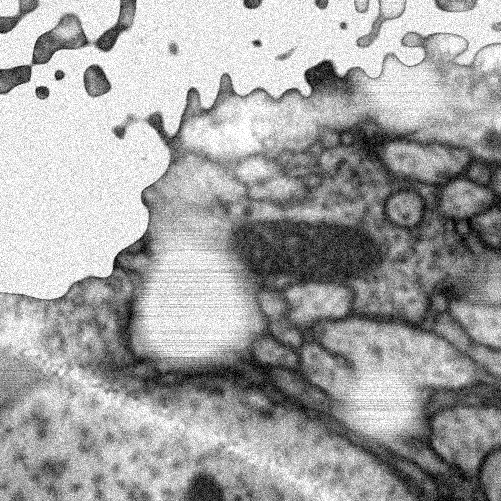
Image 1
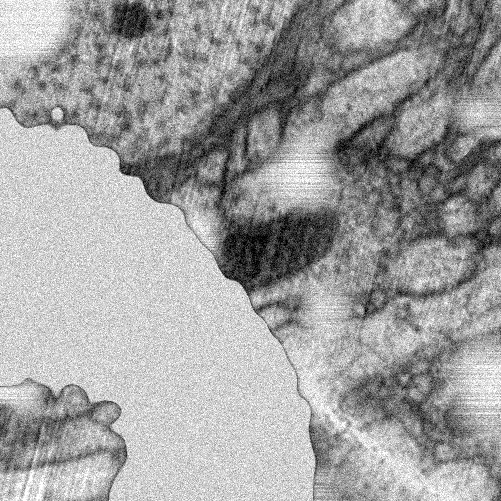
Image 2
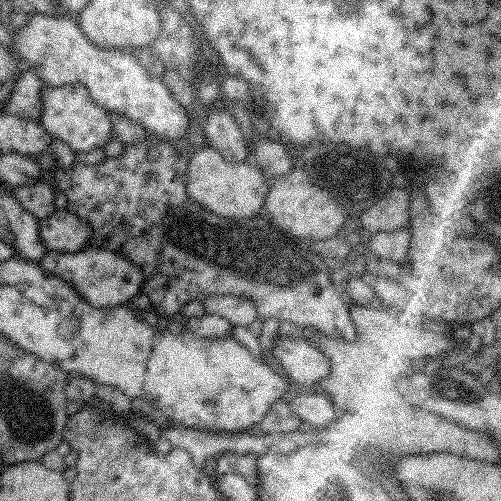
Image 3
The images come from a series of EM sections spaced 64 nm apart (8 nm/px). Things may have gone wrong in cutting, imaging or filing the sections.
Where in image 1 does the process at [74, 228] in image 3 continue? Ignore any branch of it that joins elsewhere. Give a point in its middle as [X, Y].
[463, 197]

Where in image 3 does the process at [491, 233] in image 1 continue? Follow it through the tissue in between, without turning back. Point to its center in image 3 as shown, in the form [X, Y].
[36, 199]

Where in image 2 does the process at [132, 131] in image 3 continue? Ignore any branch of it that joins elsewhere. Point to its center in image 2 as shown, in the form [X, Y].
[374, 134]

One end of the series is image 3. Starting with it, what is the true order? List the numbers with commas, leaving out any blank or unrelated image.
3, 2, 1

